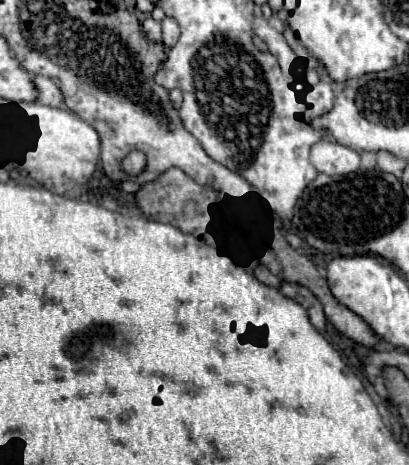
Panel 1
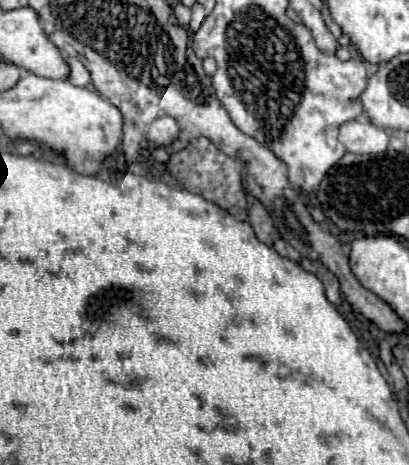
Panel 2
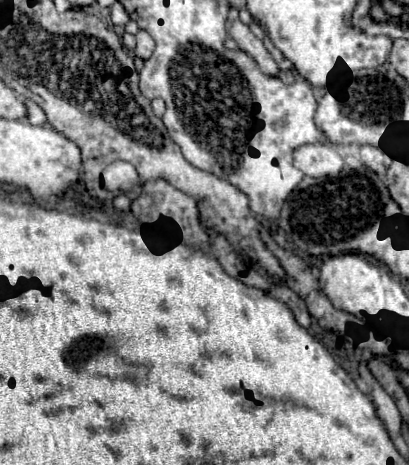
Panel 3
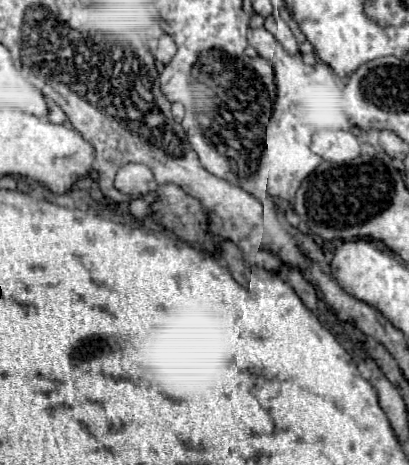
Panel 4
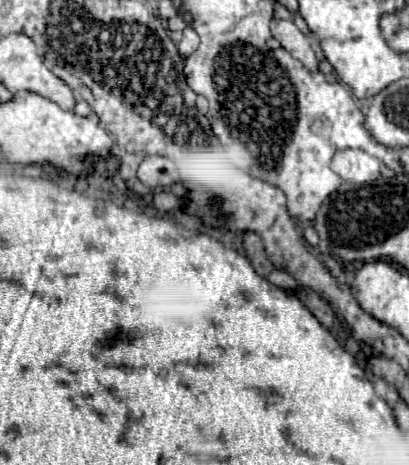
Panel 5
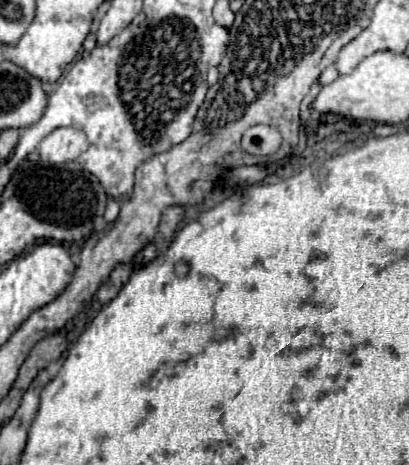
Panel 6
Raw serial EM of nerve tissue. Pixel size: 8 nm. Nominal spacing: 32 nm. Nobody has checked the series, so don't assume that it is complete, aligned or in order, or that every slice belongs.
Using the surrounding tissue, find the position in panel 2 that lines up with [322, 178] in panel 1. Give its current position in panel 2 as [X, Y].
[349, 156]

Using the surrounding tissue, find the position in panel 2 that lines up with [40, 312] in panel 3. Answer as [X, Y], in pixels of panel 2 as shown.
[63, 273]

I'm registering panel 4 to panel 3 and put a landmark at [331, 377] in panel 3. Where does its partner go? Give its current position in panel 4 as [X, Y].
[336, 362]

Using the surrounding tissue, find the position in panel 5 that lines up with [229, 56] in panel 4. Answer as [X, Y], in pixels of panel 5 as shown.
[253, 48]

